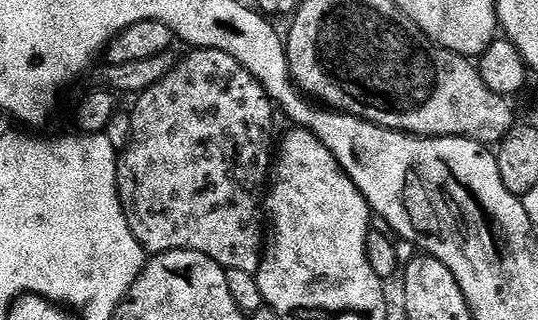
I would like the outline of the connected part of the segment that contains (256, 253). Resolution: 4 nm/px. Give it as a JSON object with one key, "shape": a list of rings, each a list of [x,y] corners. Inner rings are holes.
{"shape":[[[194,48],[189,53],[187,58],[185,55],[179,60],[176,68],[172,68],[172,72],[168,72],[168,76],[164,76],[164,80],[152,84],[152,88],[137,95],[135,102],[138,103],[135,104],[134,110],[129,111],[132,124],[130,143],[127,144],[125,150],[121,151],[118,160],[118,195],[124,208],[124,216],[128,220],[128,228],[132,228],[132,236],[136,236],[136,240],[142,245],[147,255],[163,254],[169,250],[191,250],[216,260],[216,264],[220,264],[225,271],[235,269],[257,275],[264,253],[264,238],[262,242],[264,187],[272,174],[272,143],[275,141],[276,107],[266,94],[266,89],[232,56],[228,56],[228,52]]]}

